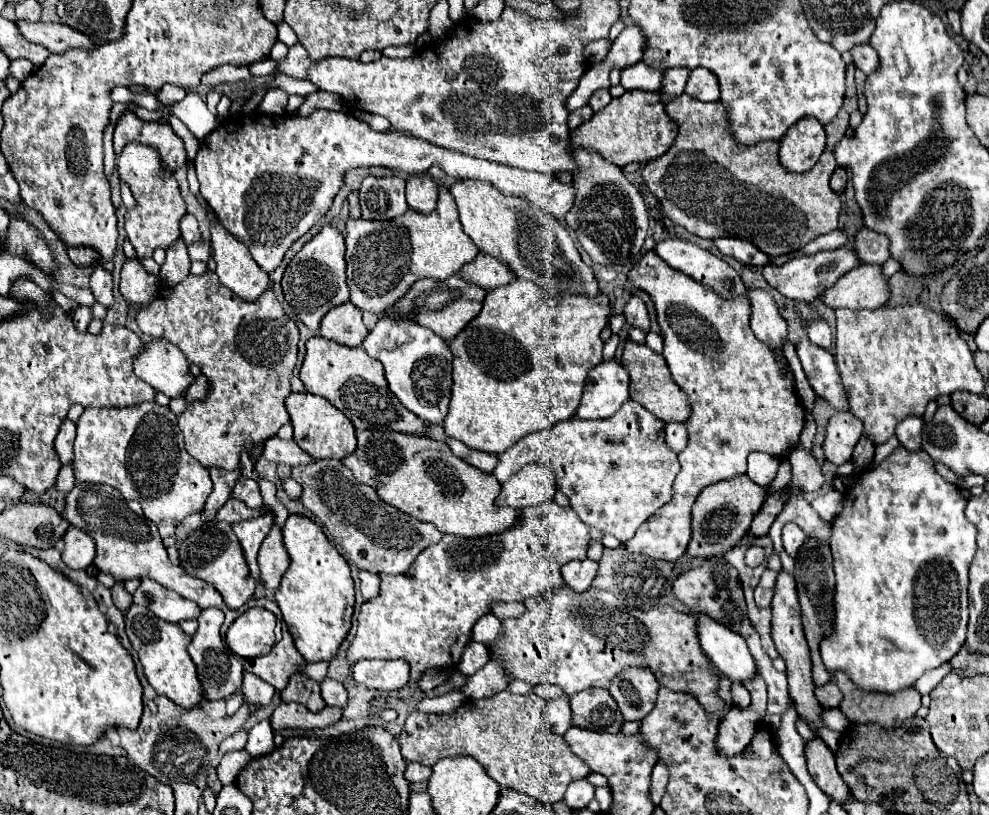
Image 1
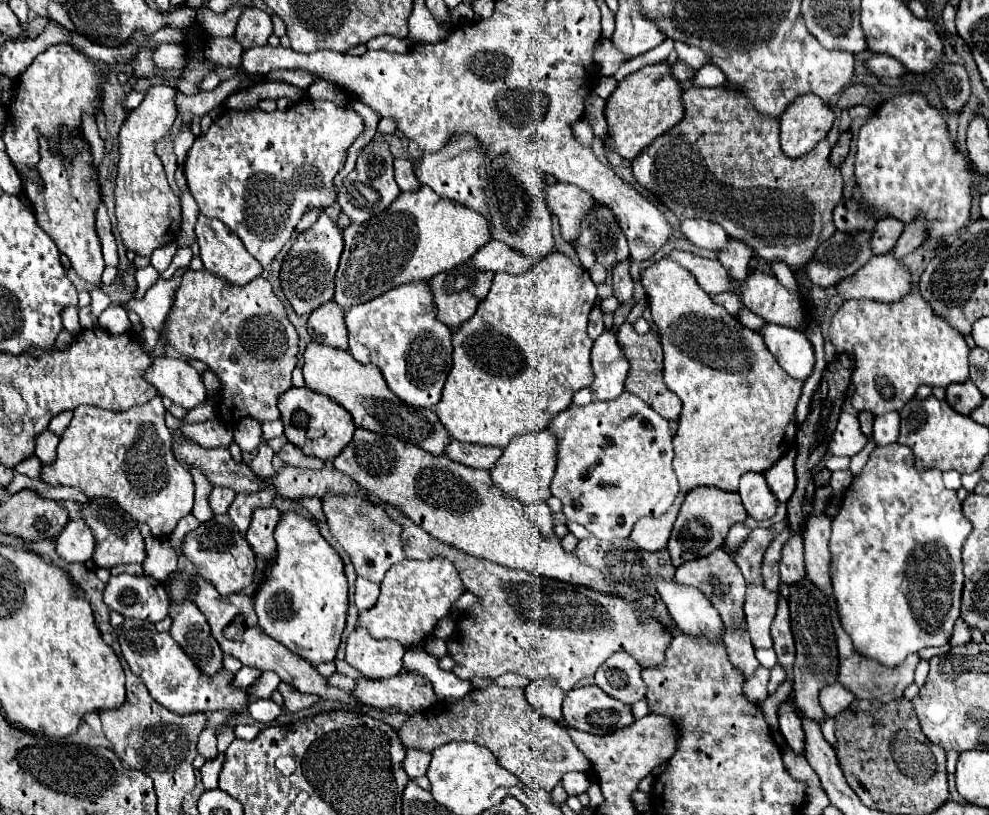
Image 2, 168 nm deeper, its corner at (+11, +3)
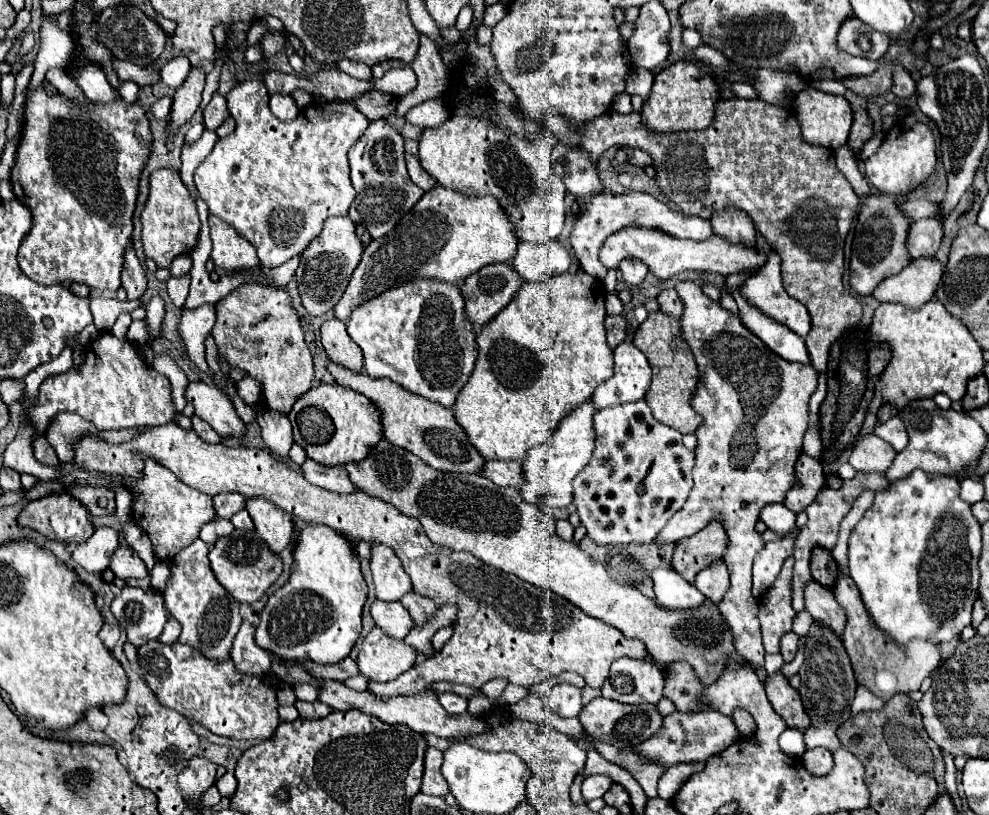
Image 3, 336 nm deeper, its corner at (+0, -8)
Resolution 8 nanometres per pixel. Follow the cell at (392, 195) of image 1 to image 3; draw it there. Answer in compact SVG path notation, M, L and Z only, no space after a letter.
M376 120L368 126L362 140L350 148L348 158L350 178L356 190L356 198L348 216L354 224L362 222L372 238L380 238L390 232L424 194L408 178L404 162L404 138L388 124L388 120Z

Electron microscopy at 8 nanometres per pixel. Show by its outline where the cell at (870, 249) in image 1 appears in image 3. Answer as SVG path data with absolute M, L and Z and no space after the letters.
M924 218L912 222L908 230L908 254L912 258L934 256L942 240L942 224L936 218Z

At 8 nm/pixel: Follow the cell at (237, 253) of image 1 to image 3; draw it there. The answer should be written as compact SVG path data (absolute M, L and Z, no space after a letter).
M210 216L210 238L212 238L210 258L218 268L238 272L260 266L254 246L248 240L244 240L230 224L226 224L216 216Z

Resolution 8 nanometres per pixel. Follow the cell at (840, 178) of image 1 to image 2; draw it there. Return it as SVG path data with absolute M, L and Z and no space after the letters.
M850 129L843 131L841 135L839 135L839 141L833 145L833 149L831 149L831 163L833 165L841 165L841 161L847 157L847 153L849 153L851 143L851 131Z

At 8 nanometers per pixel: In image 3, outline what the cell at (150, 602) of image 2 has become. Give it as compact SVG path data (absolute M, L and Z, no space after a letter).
M124 586L112 600L112 614L134 646L142 646L144 642L158 638L168 622L164 598L154 588L142 590Z

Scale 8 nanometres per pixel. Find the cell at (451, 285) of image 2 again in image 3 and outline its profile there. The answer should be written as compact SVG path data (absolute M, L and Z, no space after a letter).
M508 264L484 266L460 284L464 314L472 324L488 324L518 292L520 278Z

